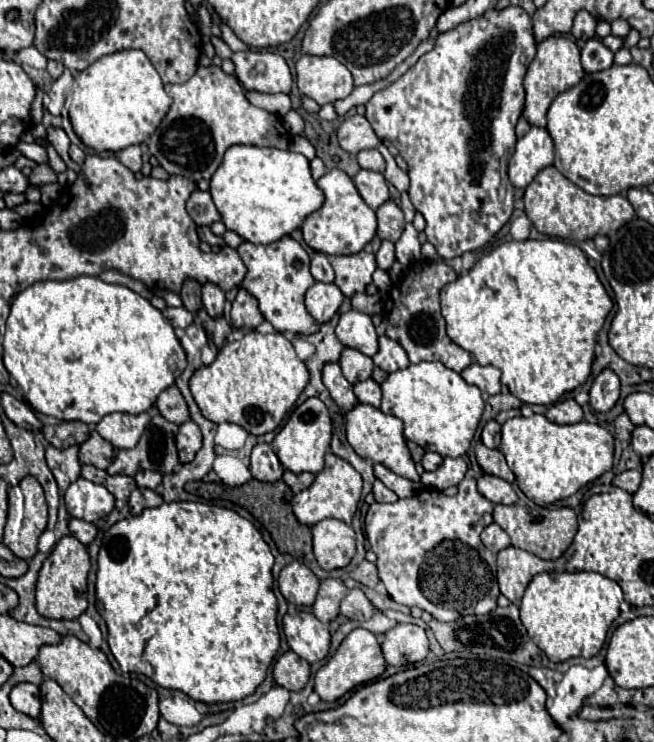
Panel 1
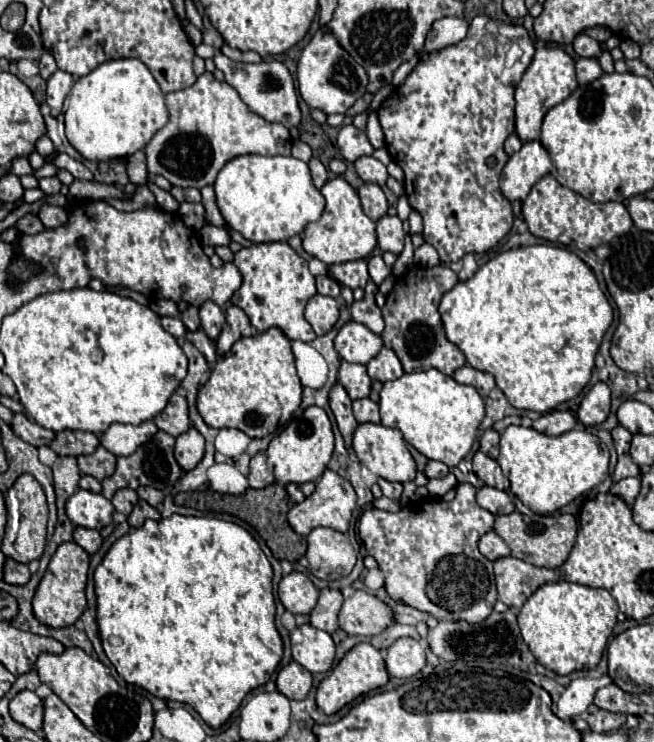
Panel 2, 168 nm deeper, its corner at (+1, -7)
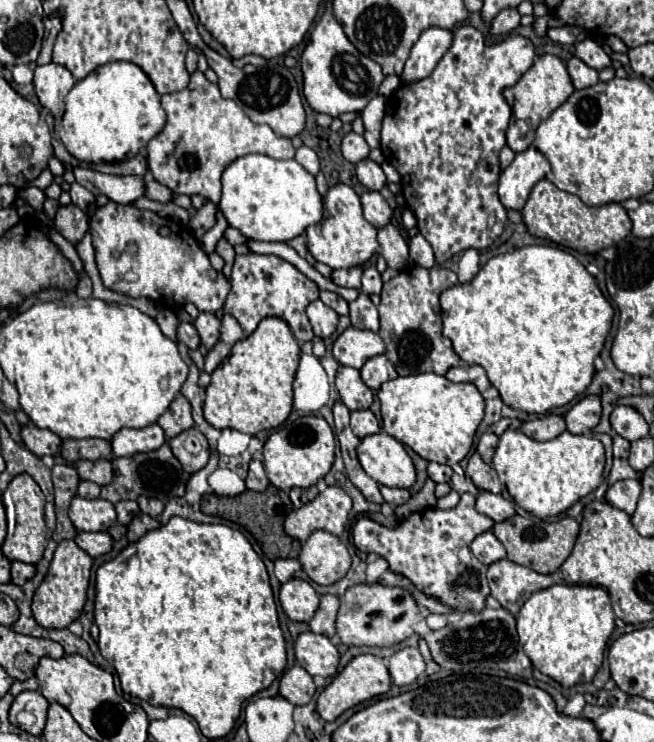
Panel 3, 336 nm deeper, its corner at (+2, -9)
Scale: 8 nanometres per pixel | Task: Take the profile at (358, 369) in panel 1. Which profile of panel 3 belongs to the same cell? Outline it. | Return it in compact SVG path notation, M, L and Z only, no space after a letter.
M342 366L336 374L336 390L348 410L362 410L370 408L372 404L372 390L362 382L360 372L350 366Z

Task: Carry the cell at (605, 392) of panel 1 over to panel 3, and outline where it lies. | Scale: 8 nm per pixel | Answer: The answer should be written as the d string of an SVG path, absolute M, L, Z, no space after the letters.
M584 396L572 410L564 416L568 432L572 434L588 434L600 422L602 402L596 396Z

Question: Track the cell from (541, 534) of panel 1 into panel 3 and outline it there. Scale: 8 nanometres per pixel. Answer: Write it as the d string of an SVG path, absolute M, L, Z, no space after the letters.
M516 514L504 522L494 524L492 532L504 544L504 548L508 552L508 560L512 560L520 566L532 568L534 572L540 572L540 574L552 574L570 556L574 542L576 542L576 536L578 536L578 528L580 528L578 522L574 518L568 518L568 516L554 520L554 522L548 522L548 520L540 520L534 516L524 518L524 516Z

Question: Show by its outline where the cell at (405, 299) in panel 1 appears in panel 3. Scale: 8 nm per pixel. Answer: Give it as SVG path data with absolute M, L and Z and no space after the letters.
M442 266L434 268L406 268L390 282L384 284L382 300L378 306L380 312L380 338L386 344L386 356L394 364L400 376L434 372L446 374L450 368L460 364L458 354L452 348L452 342L442 336L442 318L438 298L444 290L458 284L458 276L452 270Z

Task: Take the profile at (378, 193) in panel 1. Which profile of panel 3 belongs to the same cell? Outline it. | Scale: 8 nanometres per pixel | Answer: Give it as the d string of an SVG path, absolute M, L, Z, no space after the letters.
M364 192L360 196L362 200L362 210L364 210L364 218L376 226L382 228L390 222L392 218L392 208L388 206L388 202L382 198L380 192Z

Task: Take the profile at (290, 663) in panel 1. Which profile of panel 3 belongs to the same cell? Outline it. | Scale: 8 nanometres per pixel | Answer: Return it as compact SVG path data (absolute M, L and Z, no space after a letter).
M294 664L280 678L280 696L292 704L308 704L316 692L312 676L298 664Z

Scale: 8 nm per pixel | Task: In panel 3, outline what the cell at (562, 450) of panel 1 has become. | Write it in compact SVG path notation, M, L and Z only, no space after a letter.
M506 430L500 436L492 464L520 508L538 518L548 518L568 510L574 502L600 486L604 474L604 446L592 436L576 436L570 432L562 432L548 442L538 442L520 430Z

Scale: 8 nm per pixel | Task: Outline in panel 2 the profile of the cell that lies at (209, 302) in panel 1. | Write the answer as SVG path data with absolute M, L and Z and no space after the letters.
M205 302L201 308L199 308L199 318L201 318L201 328L203 332L211 338L211 340L217 340L219 332L221 332L221 326L225 322L225 316L223 316L223 310L215 304L215 302Z

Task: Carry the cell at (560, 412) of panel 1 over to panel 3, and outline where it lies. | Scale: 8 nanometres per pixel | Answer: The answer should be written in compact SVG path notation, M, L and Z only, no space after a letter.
M546 414L546 416L540 416L536 420L524 422L520 430L526 436L532 436L534 440L552 440L552 438L560 436L566 430L566 422L564 422L562 416Z

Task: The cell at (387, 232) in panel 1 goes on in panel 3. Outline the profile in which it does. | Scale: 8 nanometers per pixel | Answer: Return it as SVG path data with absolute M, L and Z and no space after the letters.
M388 224L378 230L378 244L380 244L380 254L384 256L390 268L400 270L408 264L408 244L404 242L394 224Z

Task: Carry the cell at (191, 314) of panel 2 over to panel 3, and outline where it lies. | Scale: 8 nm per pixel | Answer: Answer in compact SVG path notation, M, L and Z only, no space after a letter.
M182 322L182 324L178 326L178 340L184 342L188 348L198 348L198 346L200 346L198 330L196 330L194 324L190 324L190 322Z

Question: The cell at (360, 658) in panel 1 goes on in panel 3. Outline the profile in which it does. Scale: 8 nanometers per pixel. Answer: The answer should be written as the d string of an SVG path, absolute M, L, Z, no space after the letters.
M360 654L356 658L352 658L346 668L334 676L334 680L330 682L328 688L324 688L318 696L318 704L316 704L316 710L318 714L332 722L336 720L342 712L346 712L348 708L364 702L364 700L370 700L374 696L380 696L380 694L386 694L388 688L390 688L390 674L388 674L388 668L384 664L382 658L378 656L372 656L372 654Z

